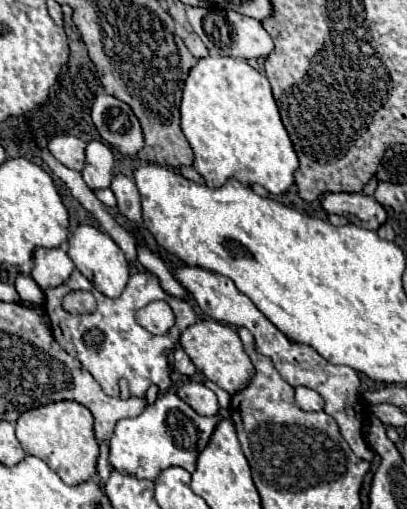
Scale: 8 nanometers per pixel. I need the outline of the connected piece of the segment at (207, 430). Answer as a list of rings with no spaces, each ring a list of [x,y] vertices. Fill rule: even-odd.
[[[162,393],[152,407],[146,407],[138,417],[126,417],[116,423],[114,435],[110,439],[110,455],[108,461],[112,469],[126,473],[148,477],[154,481],[168,467],[182,467],[194,473],[196,457],[206,447],[218,419],[228,417],[226,409],[220,409],[216,417],[198,415],[188,403],[184,403],[176,393]]]

